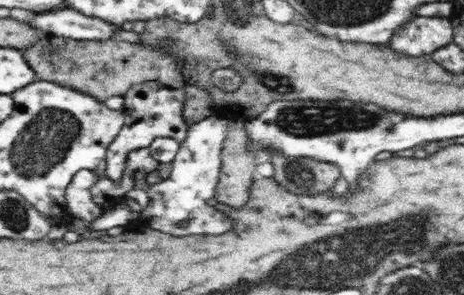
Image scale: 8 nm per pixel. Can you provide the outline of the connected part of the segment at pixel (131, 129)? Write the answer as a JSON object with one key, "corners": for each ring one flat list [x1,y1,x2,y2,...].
{"corners":[[145,81,145,83,133,85,122,97,125,100,121,110,125,115,124,127,106,153,106,176,115,183,123,179,129,153,140,148,148,148,155,139,163,137,175,139,181,145,185,142,190,127,183,116,186,101,183,88,171,88,159,81]]}

